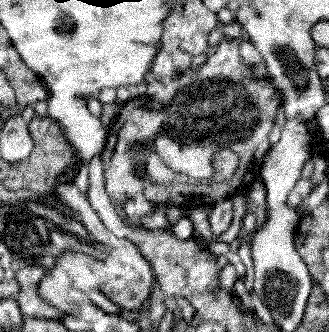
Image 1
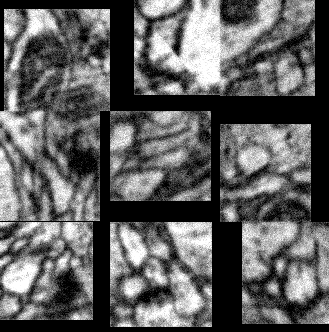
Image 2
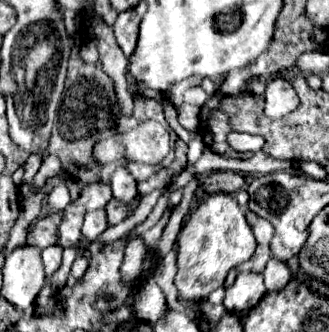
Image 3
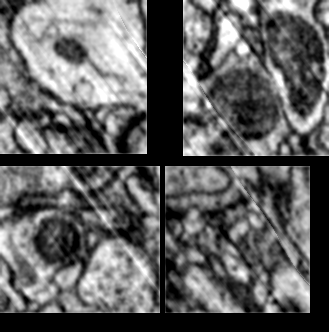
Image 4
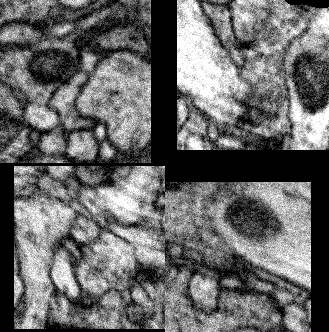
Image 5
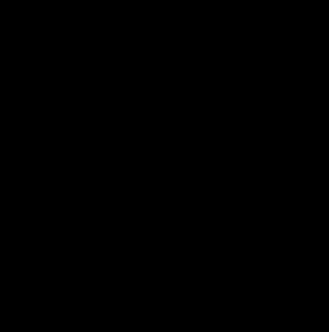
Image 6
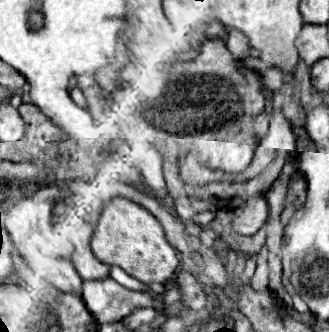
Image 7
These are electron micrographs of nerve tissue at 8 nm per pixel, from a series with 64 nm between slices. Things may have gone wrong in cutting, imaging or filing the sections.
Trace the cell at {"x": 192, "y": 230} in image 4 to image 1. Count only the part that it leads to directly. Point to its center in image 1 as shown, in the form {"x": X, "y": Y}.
{"x": 183, "y": 228}

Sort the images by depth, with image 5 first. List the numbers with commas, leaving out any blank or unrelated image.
5, 2, 3, 4, 1, 7

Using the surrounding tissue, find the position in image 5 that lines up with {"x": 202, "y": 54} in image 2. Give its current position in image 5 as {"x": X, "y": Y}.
{"x": 195, "y": 51}

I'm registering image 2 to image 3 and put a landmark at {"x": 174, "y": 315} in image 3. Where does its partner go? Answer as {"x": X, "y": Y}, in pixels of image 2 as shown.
{"x": 189, "y": 285}

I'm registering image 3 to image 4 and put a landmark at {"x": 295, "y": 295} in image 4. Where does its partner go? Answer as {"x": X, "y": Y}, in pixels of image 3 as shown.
{"x": 23, "y": 265}

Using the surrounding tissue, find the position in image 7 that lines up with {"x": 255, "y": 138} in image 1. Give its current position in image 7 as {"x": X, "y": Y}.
{"x": 247, "y": 130}

